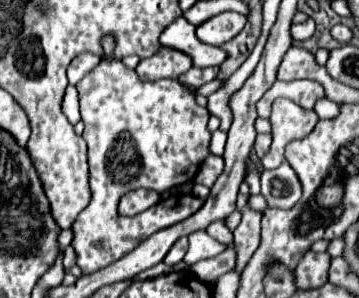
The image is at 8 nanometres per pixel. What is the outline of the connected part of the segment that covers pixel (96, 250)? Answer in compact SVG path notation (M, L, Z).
M113 35L105 36L101 45L105 54L101 64L77 84L81 120L85 124L83 138L89 146L89 182L93 192L91 204L73 224L73 248L77 252L81 276L107 268L129 254L141 240L189 218L201 208L201 198L193 194L177 194L133 218L115 212L119 198L129 190L149 188L161 192L193 182L201 162L209 154L211 138L207 130L209 112L195 102L189 90L177 80L139 80L135 70L127 68L121 60L113 60Z

